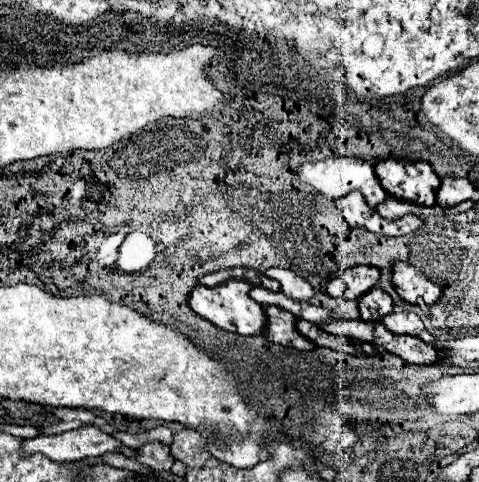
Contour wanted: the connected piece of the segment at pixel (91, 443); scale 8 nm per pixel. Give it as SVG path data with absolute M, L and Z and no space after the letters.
M80 426L78 430L70 430L56 436L36 436L22 442L20 452L24 456L42 454L52 462L76 462L88 456L104 456L110 452L118 452L122 444L104 434L96 426Z

